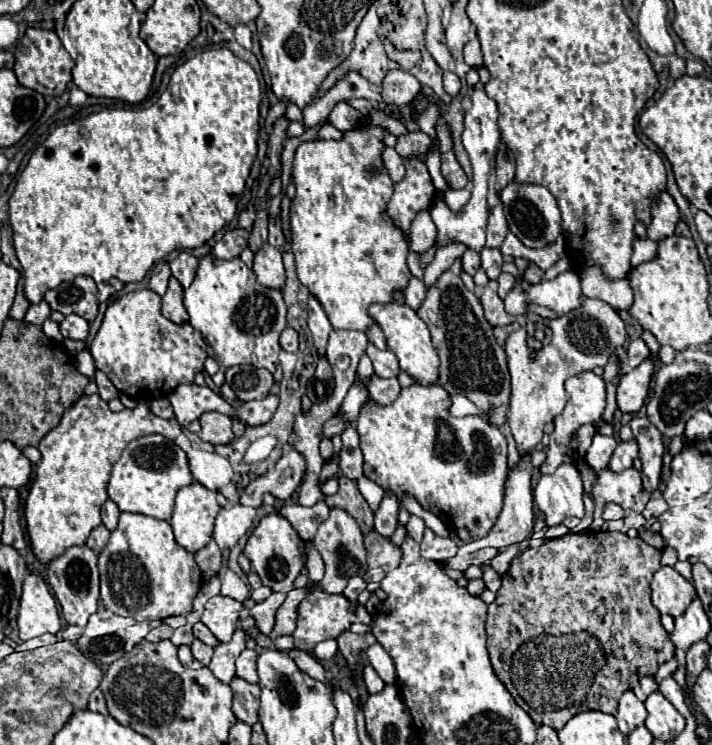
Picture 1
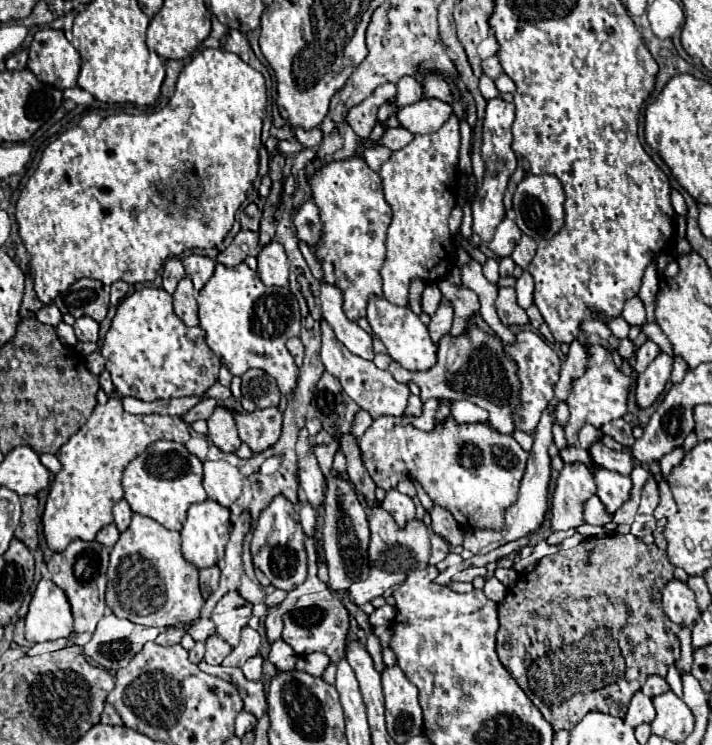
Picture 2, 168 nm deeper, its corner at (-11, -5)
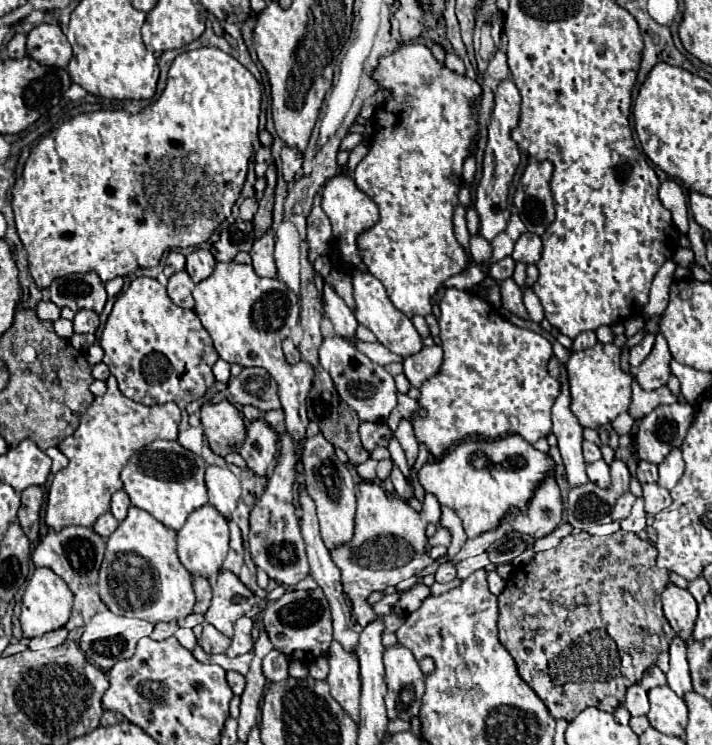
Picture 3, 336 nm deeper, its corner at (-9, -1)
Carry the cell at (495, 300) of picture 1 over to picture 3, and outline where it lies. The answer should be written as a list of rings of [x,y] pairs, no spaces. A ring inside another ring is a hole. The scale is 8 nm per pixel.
[[[511,278],[501,282],[501,304],[503,304],[505,310],[513,312],[515,316],[525,318],[525,320],[529,318],[527,310],[523,306],[523,292],[521,292],[521,288]]]

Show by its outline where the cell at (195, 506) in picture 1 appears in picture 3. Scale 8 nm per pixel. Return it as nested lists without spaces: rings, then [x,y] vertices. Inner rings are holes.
[[[205,504],[197,510],[193,510],[187,516],[187,522],[177,532],[177,554],[181,564],[195,576],[207,576],[211,578],[221,570],[221,564],[225,560],[225,552],[229,550],[229,528],[227,520],[217,512],[215,506]]]

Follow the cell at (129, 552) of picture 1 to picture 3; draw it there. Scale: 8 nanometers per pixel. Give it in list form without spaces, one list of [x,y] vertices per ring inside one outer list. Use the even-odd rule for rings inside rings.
[[[131,506],[123,522],[107,540],[99,570],[99,596],[113,614],[143,618],[151,624],[185,618],[193,612],[193,576],[177,556],[177,532],[163,526],[149,512]]]

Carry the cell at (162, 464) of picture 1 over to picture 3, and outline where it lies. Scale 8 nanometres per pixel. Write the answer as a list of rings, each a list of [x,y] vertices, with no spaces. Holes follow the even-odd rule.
[[[155,440],[129,458],[125,468],[121,470],[121,480],[123,490],[129,494],[133,506],[147,510],[167,528],[179,530],[193,510],[207,504],[203,474],[205,462],[201,456],[185,450],[179,442]]]

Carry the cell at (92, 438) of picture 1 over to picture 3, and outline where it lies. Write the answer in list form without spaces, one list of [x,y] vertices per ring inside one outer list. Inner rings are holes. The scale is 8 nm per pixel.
[[[113,376],[107,378],[107,392],[87,408],[81,416],[81,424],[75,434],[67,436],[59,450],[69,458],[69,466],[53,476],[49,494],[45,524],[59,532],[65,526],[85,526],[91,528],[95,520],[109,512],[111,496],[121,490],[119,472],[127,460],[153,440],[177,440],[177,426],[181,422],[181,410],[177,404],[145,406],[129,400],[117,388]]]

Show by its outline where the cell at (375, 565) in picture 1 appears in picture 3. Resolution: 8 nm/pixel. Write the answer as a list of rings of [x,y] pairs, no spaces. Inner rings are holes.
[[[363,482],[357,494],[357,516],[355,516],[355,536],[349,544],[331,552],[333,562],[341,570],[343,592],[351,600],[351,612],[357,624],[367,626],[379,616],[369,610],[367,598],[371,592],[383,592],[387,586],[395,586],[419,574],[433,560],[425,554],[427,546],[427,520],[415,512],[405,500],[391,498],[375,482]]]

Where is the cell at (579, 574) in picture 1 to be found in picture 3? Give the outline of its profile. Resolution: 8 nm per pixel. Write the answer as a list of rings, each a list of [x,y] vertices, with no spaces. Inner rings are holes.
[[[623,530],[611,536],[593,536],[589,544],[597,548],[593,552],[597,560],[589,568],[581,568],[581,552],[585,552],[581,540],[585,540],[585,532],[563,538],[557,548],[537,552],[529,562],[533,568],[517,568],[499,594],[499,642],[513,656],[519,676],[543,700],[551,716],[567,722],[589,706],[605,712],[621,706],[625,690],[637,684],[649,666],[657,664],[657,656],[669,648],[675,636],[661,608],[661,592],[669,584],[669,572],[657,568],[657,548],[649,540]],[[577,592],[585,594],[589,604],[573,606]]]

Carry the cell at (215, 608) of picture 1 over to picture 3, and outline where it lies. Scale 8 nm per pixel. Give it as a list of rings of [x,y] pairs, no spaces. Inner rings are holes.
[[[221,570],[205,620],[231,638],[235,622],[245,616],[255,604],[255,594],[233,572]]]

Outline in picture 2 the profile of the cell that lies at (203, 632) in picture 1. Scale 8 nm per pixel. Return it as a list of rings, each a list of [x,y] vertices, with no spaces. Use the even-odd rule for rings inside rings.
[[[197,618],[195,624],[191,624],[187,632],[191,634],[193,640],[197,640],[197,642],[205,642],[211,634],[215,634],[215,626],[213,626],[213,622],[211,622],[209,618]]]

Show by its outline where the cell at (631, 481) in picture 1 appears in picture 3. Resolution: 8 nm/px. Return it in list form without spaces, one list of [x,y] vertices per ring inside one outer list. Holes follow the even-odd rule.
[[[597,460],[593,464],[587,464],[587,476],[589,476],[589,480],[593,484],[597,484],[601,488],[609,488],[611,486],[611,478],[609,478],[605,460]]]

